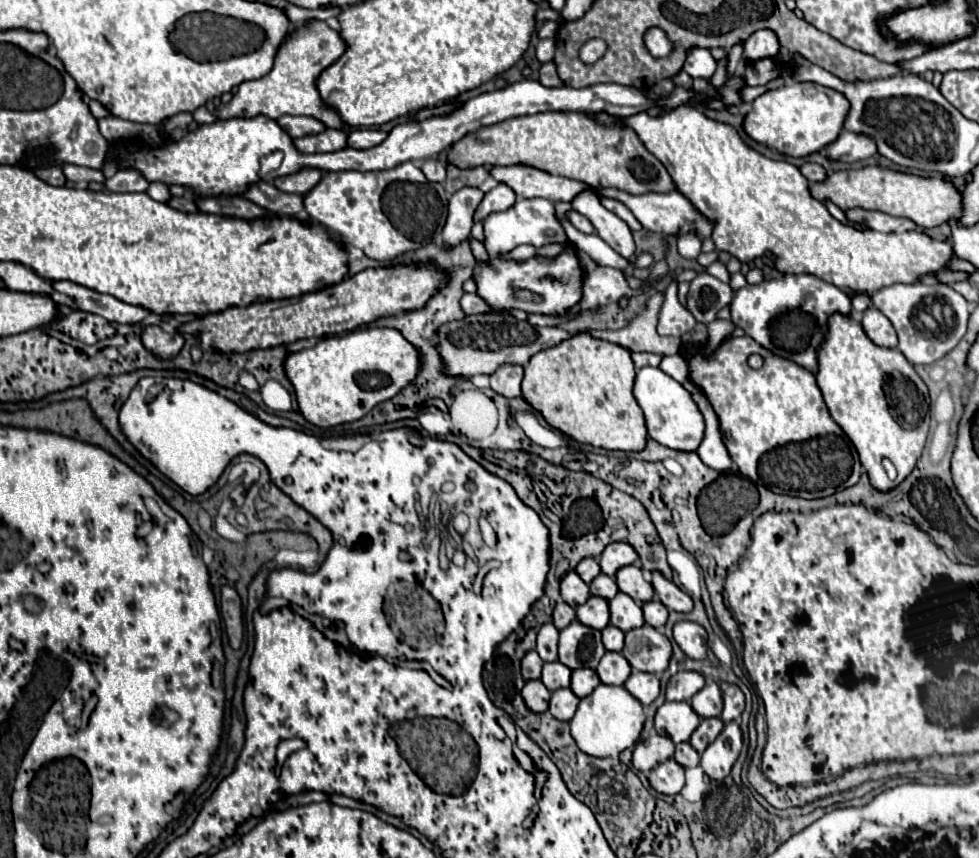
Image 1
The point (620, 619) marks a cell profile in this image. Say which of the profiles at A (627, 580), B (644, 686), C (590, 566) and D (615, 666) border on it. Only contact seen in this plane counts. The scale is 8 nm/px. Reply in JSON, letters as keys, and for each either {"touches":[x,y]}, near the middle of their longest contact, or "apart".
{"A":{"touches":[630,596]},"B":"apart","C":"apart","D":"apart"}

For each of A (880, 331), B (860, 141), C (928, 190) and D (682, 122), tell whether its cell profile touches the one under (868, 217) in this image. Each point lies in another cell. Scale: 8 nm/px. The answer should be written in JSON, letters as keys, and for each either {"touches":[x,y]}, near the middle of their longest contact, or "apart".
{"A":"apart","B":"apart","C":{"touches":[884,212]},"D":{"touches":[890,232]}}

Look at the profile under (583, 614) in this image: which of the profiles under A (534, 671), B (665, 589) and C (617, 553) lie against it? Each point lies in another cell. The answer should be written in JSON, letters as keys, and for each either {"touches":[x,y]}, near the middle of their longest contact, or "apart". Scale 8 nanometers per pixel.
{"A":"apart","B":"apart","C":"apart"}

